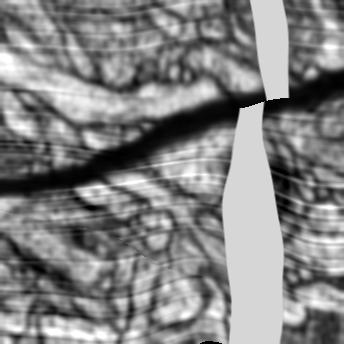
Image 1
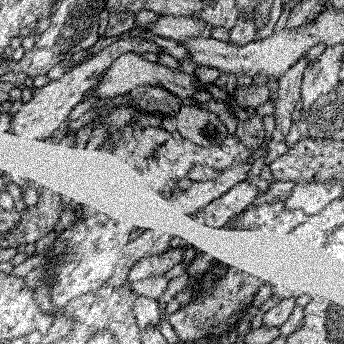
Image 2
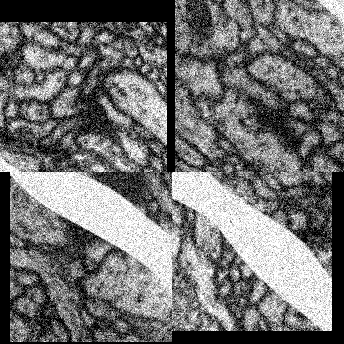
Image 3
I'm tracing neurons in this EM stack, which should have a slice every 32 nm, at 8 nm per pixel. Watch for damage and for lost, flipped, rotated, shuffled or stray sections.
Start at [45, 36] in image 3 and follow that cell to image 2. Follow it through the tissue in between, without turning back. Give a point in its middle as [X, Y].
[180, 27]

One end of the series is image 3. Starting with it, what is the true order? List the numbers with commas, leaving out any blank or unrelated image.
3, 2, 1

